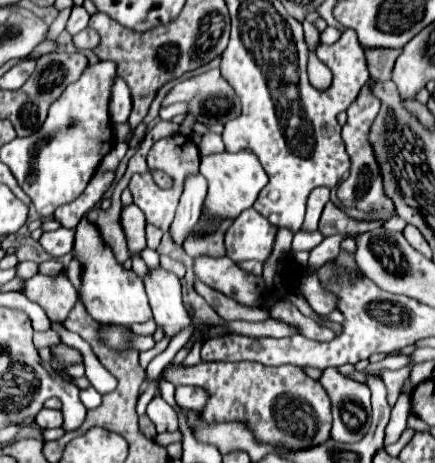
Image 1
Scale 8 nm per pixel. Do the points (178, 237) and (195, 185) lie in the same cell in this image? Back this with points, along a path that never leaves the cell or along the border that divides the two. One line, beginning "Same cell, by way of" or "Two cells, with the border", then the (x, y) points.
Same cell, by way of (187, 207)

